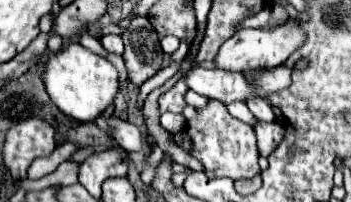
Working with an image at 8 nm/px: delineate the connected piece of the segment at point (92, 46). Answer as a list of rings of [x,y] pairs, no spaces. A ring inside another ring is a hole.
[[[83,32],[81,34],[81,46],[83,48],[87,48],[87,50],[91,50],[91,52],[97,52],[100,56],[106,58],[108,56],[108,52],[101,46],[101,42],[97,40],[97,38],[93,38],[93,36],[89,36],[87,32]]]

